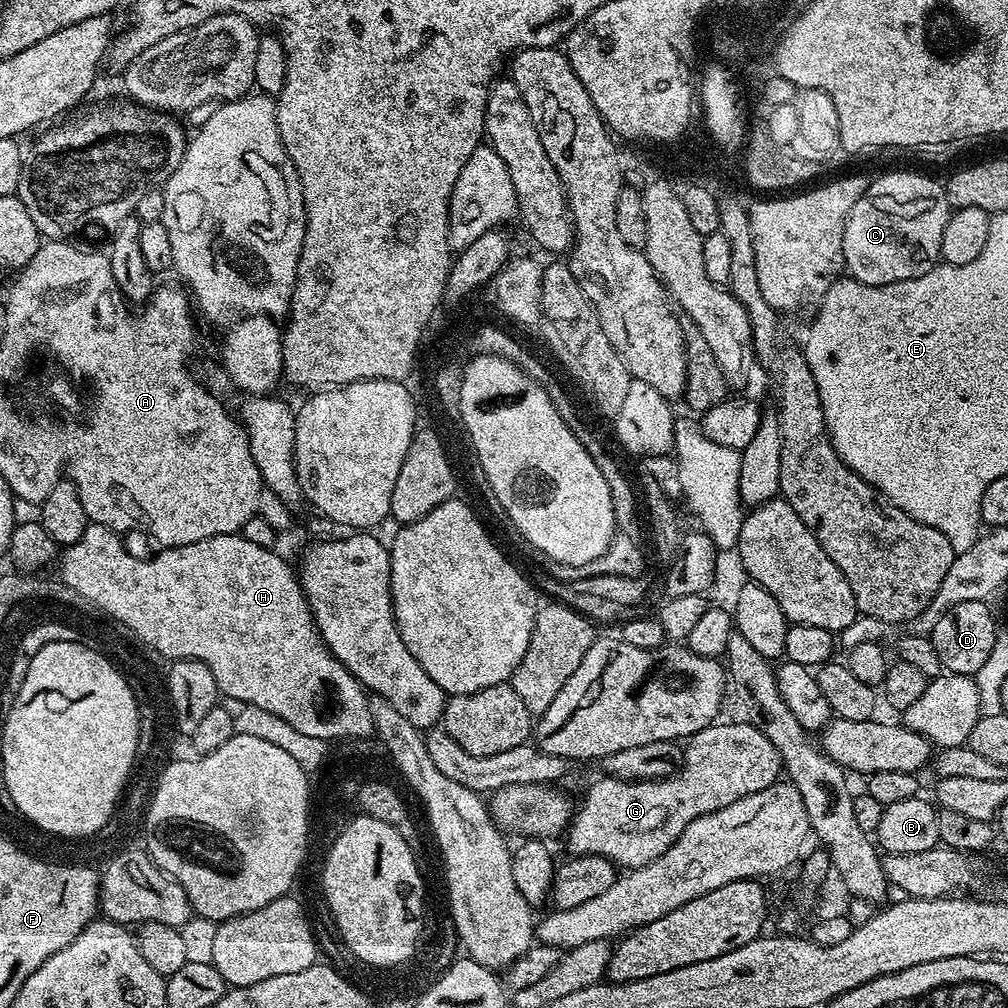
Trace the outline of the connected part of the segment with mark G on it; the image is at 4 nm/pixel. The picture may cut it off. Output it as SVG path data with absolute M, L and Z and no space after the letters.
M714 722L708 728L698 730L687 737L682 748L682 763L671 776L661 780L613 780L599 778L588 788L584 801L579 801L573 811L572 823L568 825L566 841L572 856L601 856L624 870L641 868L654 858L666 854L670 846L680 837L682 830L694 818L722 810L730 802L738 802L746 794L758 794L766 786L777 783L782 776L780 754L774 743L762 730L749 722L743 724L720 724Z

